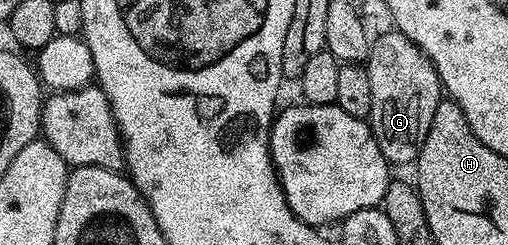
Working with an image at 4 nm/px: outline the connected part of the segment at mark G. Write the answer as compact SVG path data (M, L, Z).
M398 30L390 31L372 39L371 52L365 61L369 90L373 94L369 123L388 165L411 166L418 161L425 134L429 134L433 114L441 99L441 85L430 58L412 40L405 38L405 34Z

